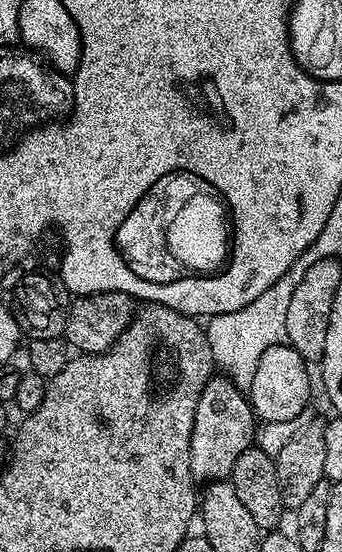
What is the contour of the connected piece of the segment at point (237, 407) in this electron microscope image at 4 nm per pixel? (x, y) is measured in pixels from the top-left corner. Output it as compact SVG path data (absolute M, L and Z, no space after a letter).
M213 376L197 400L197 412L193 420L191 437L191 476L199 484L210 484L230 479L237 456L256 441L257 417L248 395L238 390L226 376Z

